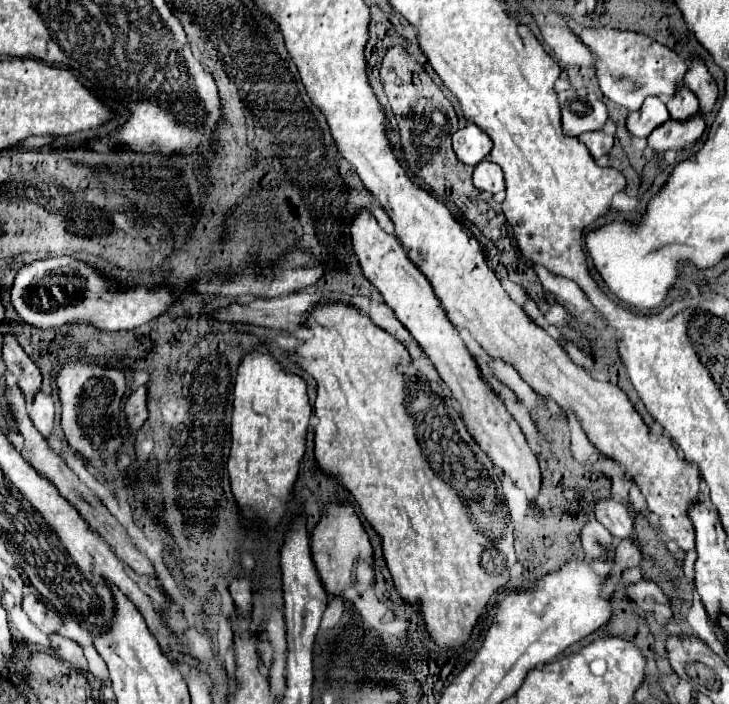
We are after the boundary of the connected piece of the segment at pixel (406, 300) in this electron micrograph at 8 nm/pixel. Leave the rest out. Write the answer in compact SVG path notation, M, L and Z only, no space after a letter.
M367 210L359 212L359 216L353 220L351 240L365 278L379 290L379 294L385 298L385 304L395 312L399 322L419 342L423 352L435 364L443 382L451 388L453 398L461 404L467 430L473 434L483 452L493 460L493 464L499 470L507 472L513 478L515 486L521 488L529 500L535 500L541 486L537 456L529 448L527 438L515 418L507 412L503 400L491 390L491 386L487 386L475 358L467 350L465 340L447 320L447 314L437 300L431 282L427 282L425 274L407 258L401 242L395 236L387 234Z

